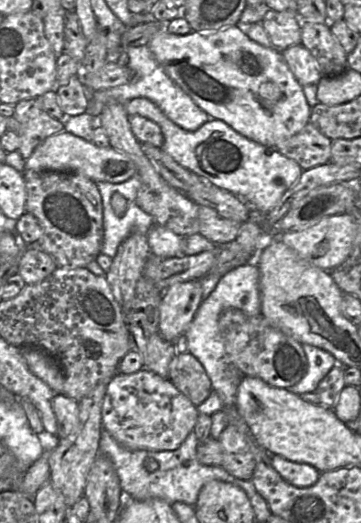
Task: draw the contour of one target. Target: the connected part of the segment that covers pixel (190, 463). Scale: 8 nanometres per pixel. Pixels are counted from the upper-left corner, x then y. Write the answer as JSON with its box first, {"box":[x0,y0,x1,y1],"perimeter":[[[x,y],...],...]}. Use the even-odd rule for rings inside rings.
{"box":[99,428,244,507],"perimeter":[[[104,428],[101,430],[99,455],[107,457],[113,464],[126,497],[138,501],[162,499],[170,504],[183,502],[194,507],[201,488],[211,480],[220,480],[239,486],[244,492],[242,479],[229,474],[221,466],[203,465],[197,461],[196,450],[199,440],[193,430],[184,442],[173,451],[129,450],[121,446]],[[153,458],[158,463],[158,469],[148,471],[145,463]]]}

